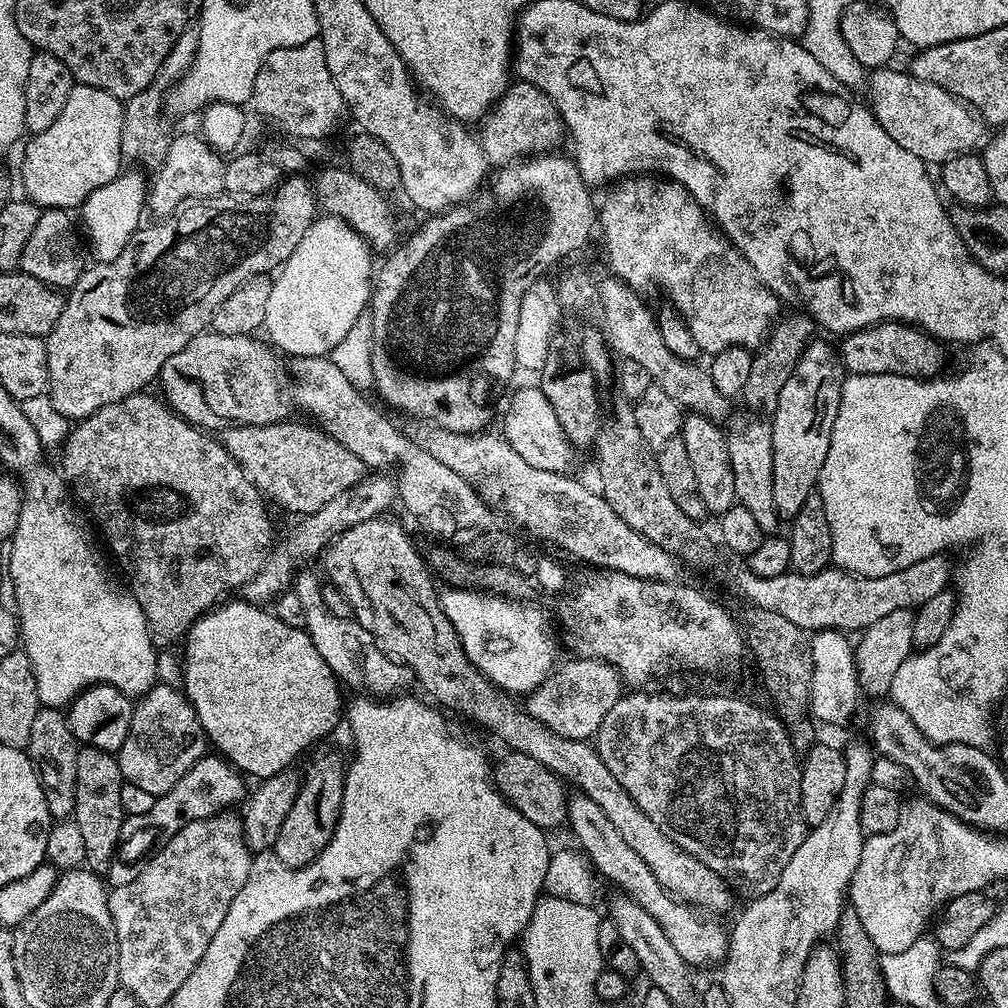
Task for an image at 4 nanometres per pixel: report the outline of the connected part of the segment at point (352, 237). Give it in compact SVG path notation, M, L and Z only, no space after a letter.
M317 218L313 220L306 230L306 234L302 234L302 242L298 242L298 246L294 246L294 254L290 254L290 258L286 258L275 273L263 326L263 331L265 333L268 332L269 337L267 336L267 339L269 341L274 340L281 348L279 348L279 351L281 353L289 352L289 357L292 358L297 356L328 356L332 353L334 346L338 346L338 342L342 342L342 338L346 338L346 333L349 332L350 326L354 326L354 322L360 316L365 315L366 309L369 307L370 297L374 291L374 263L372 264L371 255L373 256L373 253L370 251L366 241L346 222L335 218Z

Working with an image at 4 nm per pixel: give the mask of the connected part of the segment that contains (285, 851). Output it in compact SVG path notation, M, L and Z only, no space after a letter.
M323 748L313 751L307 757L308 765L302 771L294 806L290 806L290 814L286 814L282 830L278 830L274 855L287 868L304 868L314 862L314 858L318 858L318 854L322 854L322 850L330 842L340 817L346 764L343 759L340 761L340 756L334 749Z

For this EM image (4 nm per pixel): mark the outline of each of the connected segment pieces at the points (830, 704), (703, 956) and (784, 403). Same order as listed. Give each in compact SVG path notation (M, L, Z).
M831 628L811 637L812 681L810 682L810 712L824 724L844 724L860 708L862 689L856 673L854 644L845 633Z
M572 794L568 798L568 818L567 827L572 827L572 836L580 843L579 851L586 857L588 864L599 875L604 875L612 884L617 884L621 888L623 895L629 900L633 900L670 938L670 943L674 945L674 950L682 954L682 958L693 969L699 970L707 964L719 965L728 953L728 932L720 924L715 924L715 919L701 914L697 909L681 904L676 897L671 896L660 883L650 874L650 866L630 850L630 845L626 843L618 830L610 823L610 818L606 818L606 813L594 803L594 798L583 794Z
M813 338L802 358L794 366L794 374L786 378L782 394L778 394L778 406L770 413L772 425L772 449L774 450L774 506L777 517L791 518L802 510L802 502L817 491L826 454L830 454L830 434L834 430L834 418L838 418L838 406L842 386L846 379L840 353L826 341Z

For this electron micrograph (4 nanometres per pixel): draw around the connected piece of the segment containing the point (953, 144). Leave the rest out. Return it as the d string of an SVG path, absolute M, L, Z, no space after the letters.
M894 67L877 68L869 75L872 77L868 80L868 96L872 99L870 107L876 121L882 126L882 130L886 130L886 134L890 134L890 138L894 138L894 142L898 142L898 146L910 150L910 154L929 166L939 166L951 156L968 154L981 147L986 128L974 115L973 109L954 94L942 90L942 86L934 86L934 82L922 82L922 78L914 78L907 71L899 72Z

